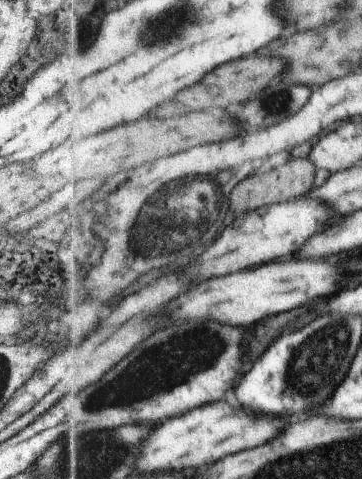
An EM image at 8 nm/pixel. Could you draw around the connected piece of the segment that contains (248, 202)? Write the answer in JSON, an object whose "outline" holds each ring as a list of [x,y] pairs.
{"outline":[[[310,157],[294,158],[284,166],[279,166],[262,174],[249,176],[232,191],[228,203],[236,211],[242,210],[249,212],[265,206],[290,202],[293,199],[301,198],[314,189],[315,181],[317,181],[317,170],[318,167]]]}

